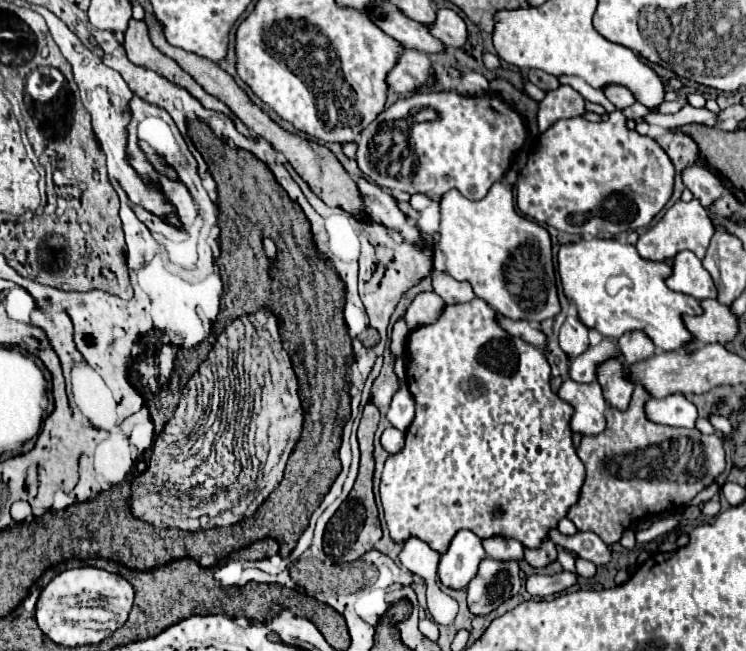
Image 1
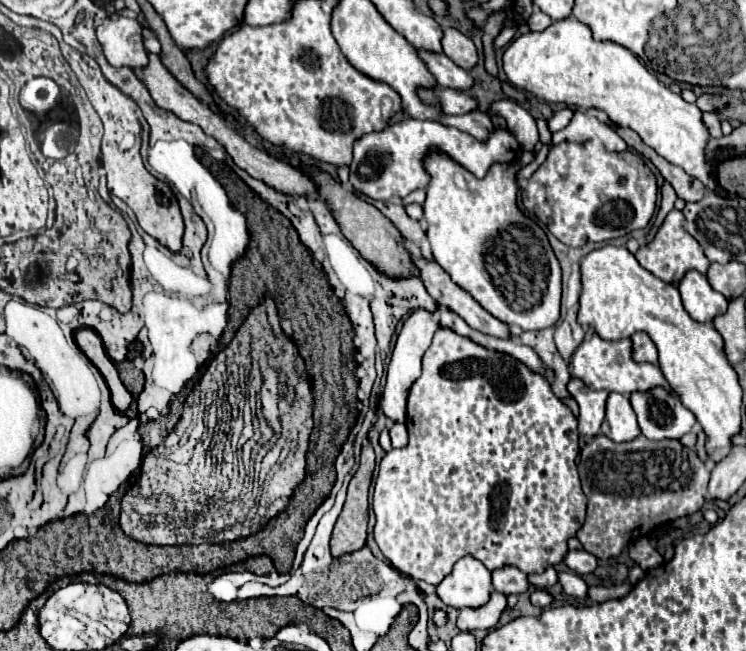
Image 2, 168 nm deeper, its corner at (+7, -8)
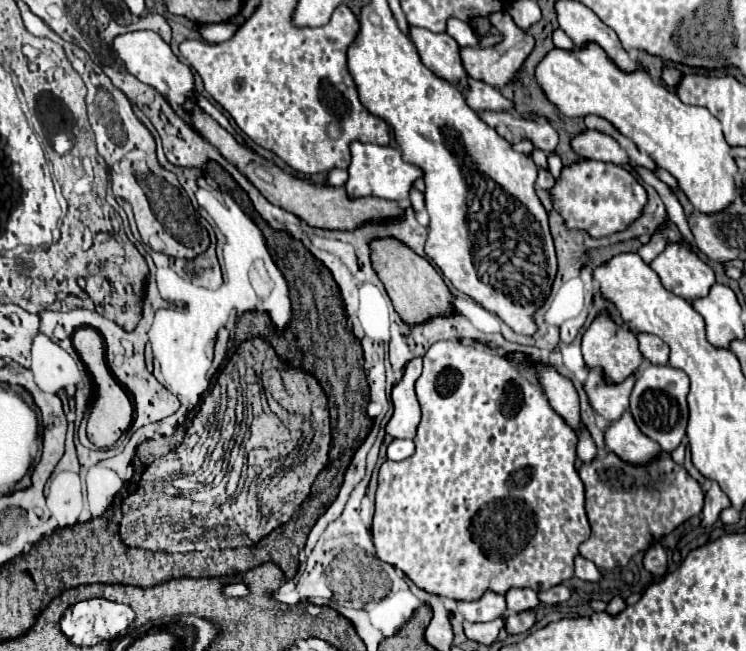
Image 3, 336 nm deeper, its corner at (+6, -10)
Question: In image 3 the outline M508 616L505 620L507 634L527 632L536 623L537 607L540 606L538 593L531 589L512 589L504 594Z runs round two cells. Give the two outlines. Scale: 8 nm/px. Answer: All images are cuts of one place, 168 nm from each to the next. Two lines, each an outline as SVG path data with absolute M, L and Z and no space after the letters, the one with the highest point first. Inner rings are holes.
M512 589L504 594L508 613L522 613L537 610L540 606L538 593L531 589Z
M529 610L522 613L508 613L505 620L505 630L507 634L521 634L527 632L536 623L536 611Z

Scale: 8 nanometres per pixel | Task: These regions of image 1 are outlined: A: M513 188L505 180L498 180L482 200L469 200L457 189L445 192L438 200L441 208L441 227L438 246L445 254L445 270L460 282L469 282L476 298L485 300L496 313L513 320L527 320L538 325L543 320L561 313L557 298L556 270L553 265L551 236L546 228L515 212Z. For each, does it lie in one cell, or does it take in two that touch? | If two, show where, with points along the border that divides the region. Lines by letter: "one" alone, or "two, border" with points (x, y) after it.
A: one

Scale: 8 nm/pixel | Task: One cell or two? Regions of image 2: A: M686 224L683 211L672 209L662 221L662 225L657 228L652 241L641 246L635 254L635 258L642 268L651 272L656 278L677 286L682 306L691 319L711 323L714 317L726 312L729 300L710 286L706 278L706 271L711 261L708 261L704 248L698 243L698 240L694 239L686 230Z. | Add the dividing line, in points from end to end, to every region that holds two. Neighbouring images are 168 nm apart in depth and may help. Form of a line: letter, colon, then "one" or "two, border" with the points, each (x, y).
A: two, border (705, 275), (697, 269), (691, 268), (678, 281), (677, 285)

